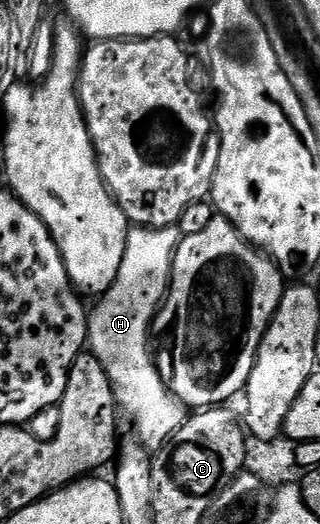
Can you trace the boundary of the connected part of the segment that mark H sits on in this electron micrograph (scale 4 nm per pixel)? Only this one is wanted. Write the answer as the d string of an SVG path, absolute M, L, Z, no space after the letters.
M134 227L126 234L126 250L124 251L124 259L120 263L120 271L116 275L116 279L112 283L112 287L97 298L98 306L95 309L91 308L88 313L88 349L89 352L94 354L99 363L104 367L104 371L108 375L108 379L114 385L114 399L123 414L126 413L134 420L134 429L136 432L137 440L141 441L147 449L157 451L162 444L165 446L167 442L173 438L174 434L178 432L178 428L186 421L188 416L187 406L182 404L182 400L176 394L171 393L169 385L166 380L160 375L158 370L158 362L155 354L152 352L152 337L150 341L150 329L152 333L152 326L155 324L159 308L163 301L166 300L166 290L170 288L170 272L174 266L174 253L178 250L178 244L182 241L184 234L181 229L171 227L169 229L147 229L145 227Z

